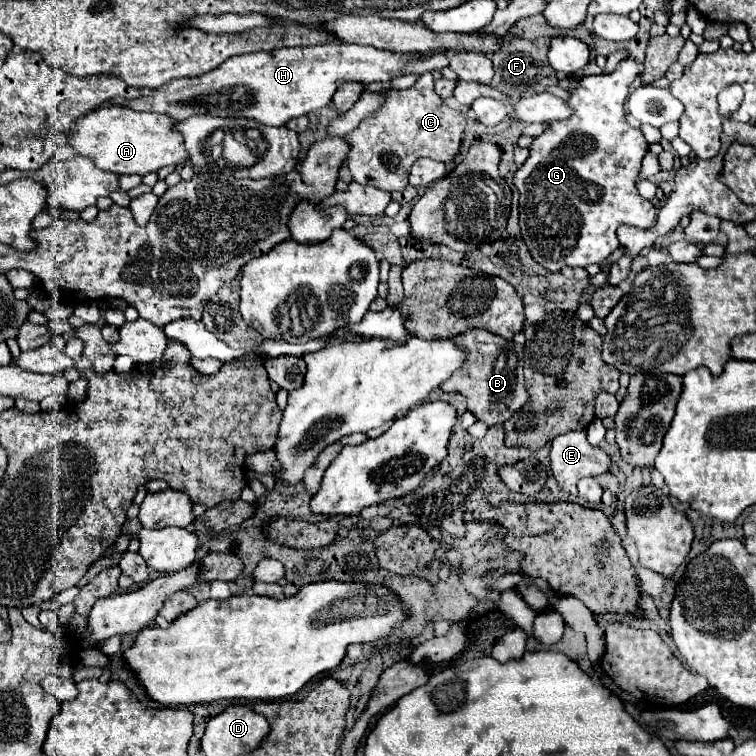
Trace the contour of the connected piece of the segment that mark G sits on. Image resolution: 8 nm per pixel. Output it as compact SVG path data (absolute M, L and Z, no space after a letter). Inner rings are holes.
M627 57L627 59L623 59L623 61L615 67L613 73L583 77L583 79L577 83L577 89L575 89L575 93L571 95L571 99L567 101L569 107L575 109L575 113L573 113L569 119L565 119L565 121L553 121L547 131L543 131L539 137L535 137L535 141L533 141L531 147L529 147L529 151L531 151L531 153L529 153L529 159L519 167L519 171L517 171L515 177L513 177L513 183L517 185L517 189L519 189L519 193L521 193L521 197L519 197L519 225L521 225L521 235L523 235L525 243L527 243L533 259L535 259L539 265L543 265L545 269L549 269L549 271L561 271L561 269L563 269L563 263L569 265L569 267L587 267L587 265L591 265L591 263L605 263L605 259L619 247L617 229L619 229L621 225L629 225L629 227L653 227L653 223L655 223L657 209L653 207L651 201L641 199L639 193L637 193L637 189L635 189L635 181L637 181L637 177L639 177L639 173L641 173L641 161L643 161L643 157L649 153L649 143L645 141L645 137L643 137L643 133L641 133L639 129L633 129L631 125L627 125L627 121L625 121L625 111L623 111L625 99L627 99L627 95L629 95L629 85L637 79L639 67L641 67L639 61L635 61L633 57Z

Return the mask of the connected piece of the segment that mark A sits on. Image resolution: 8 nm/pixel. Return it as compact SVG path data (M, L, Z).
M103 105L91 115L85 115L75 125L75 135L71 145L83 157L95 161L99 169L131 175L145 175L149 171L159 171L165 165L179 165L187 161L187 151L183 151L183 137L175 129L175 119L159 113L139 113L123 105Z

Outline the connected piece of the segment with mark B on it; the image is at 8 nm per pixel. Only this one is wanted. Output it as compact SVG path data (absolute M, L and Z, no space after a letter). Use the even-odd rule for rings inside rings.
M483 329L461 333L455 337L455 343L465 347L469 357L465 365L441 385L441 389L447 393L459 391L465 395L467 409L473 411L479 421L485 421L487 425L505 423L515 411L519 411L519 407L523 407L523 403L527 403L527 389L523 379L523 345Z

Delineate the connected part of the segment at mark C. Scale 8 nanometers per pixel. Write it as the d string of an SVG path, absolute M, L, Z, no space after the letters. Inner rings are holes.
M431 73L421 75L416 83L405 89L387 89L379 109L367 115L359 127L345 135L351 143L347 167L353 179L361 185L373 185L385 191L403 191L411 165L419 157L449 163L457 157L461 133L465 131L465 117L447 107L433 91Z

